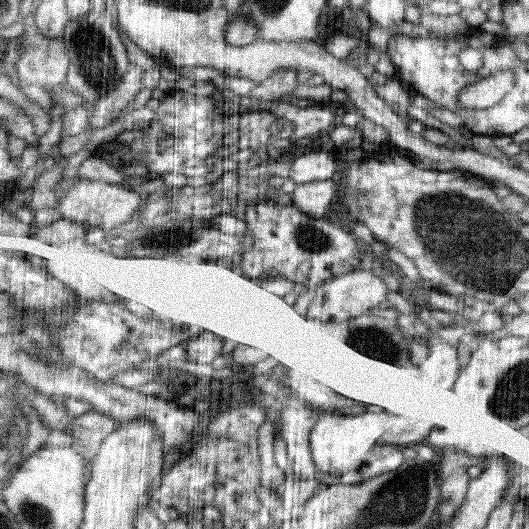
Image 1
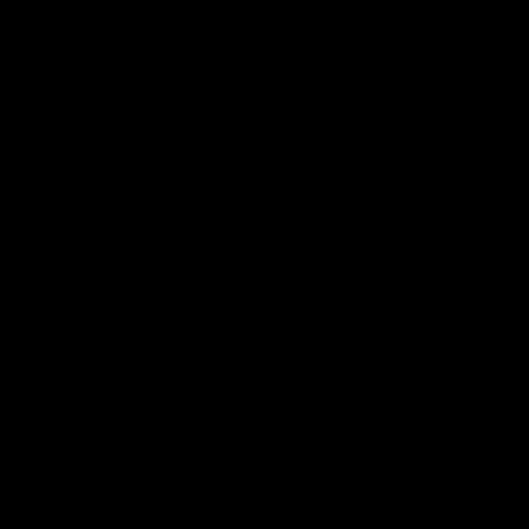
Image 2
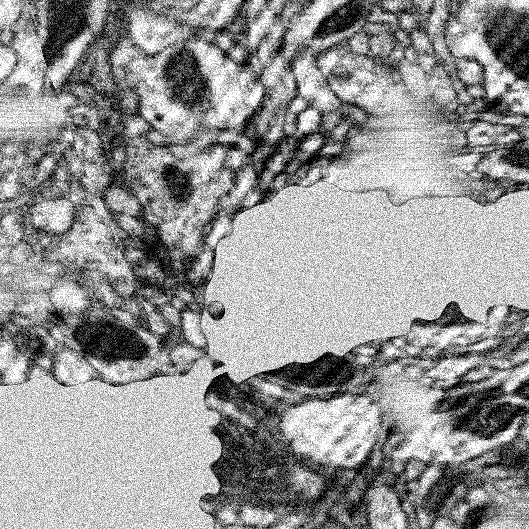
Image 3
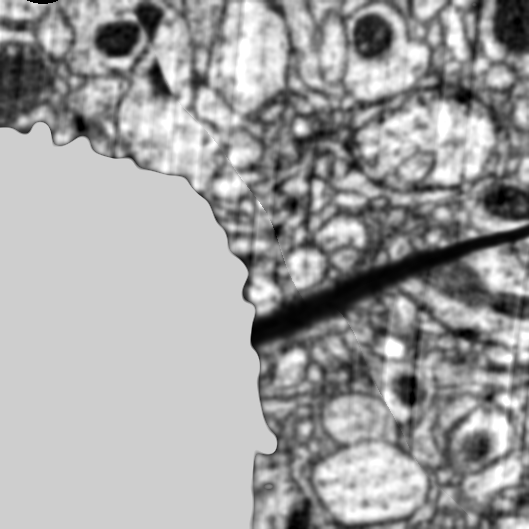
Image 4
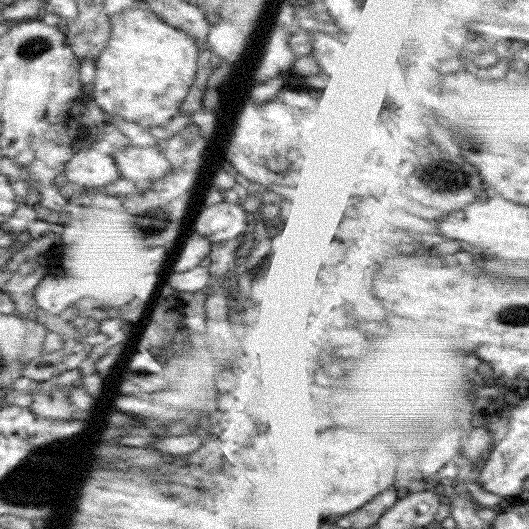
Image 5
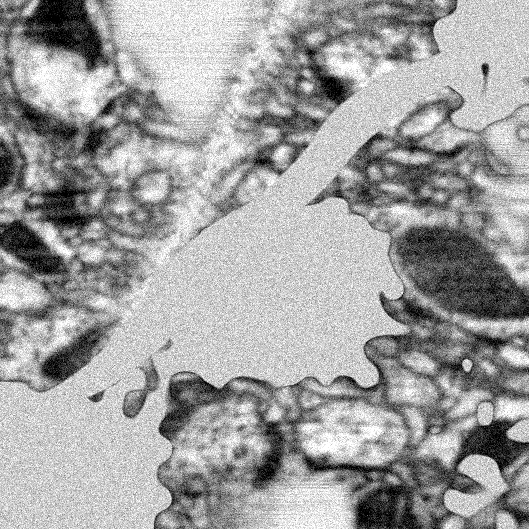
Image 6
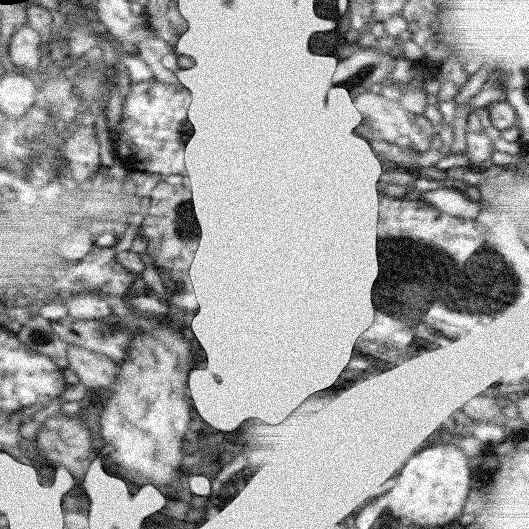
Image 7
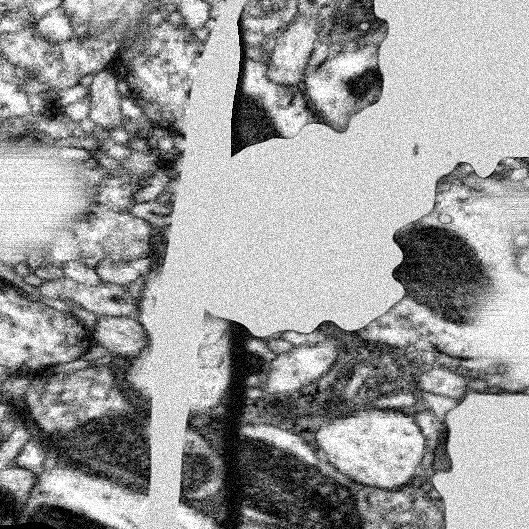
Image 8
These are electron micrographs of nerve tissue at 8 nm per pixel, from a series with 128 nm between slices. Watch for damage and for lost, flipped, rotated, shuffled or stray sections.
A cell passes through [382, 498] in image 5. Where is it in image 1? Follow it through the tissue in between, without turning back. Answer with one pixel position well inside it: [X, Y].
[370, 462]

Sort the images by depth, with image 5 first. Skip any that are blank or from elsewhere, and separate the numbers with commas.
5, 4, 6, 1, 3, 7, 8

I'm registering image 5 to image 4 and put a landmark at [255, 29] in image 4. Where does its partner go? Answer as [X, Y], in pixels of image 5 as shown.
[151, 54]

